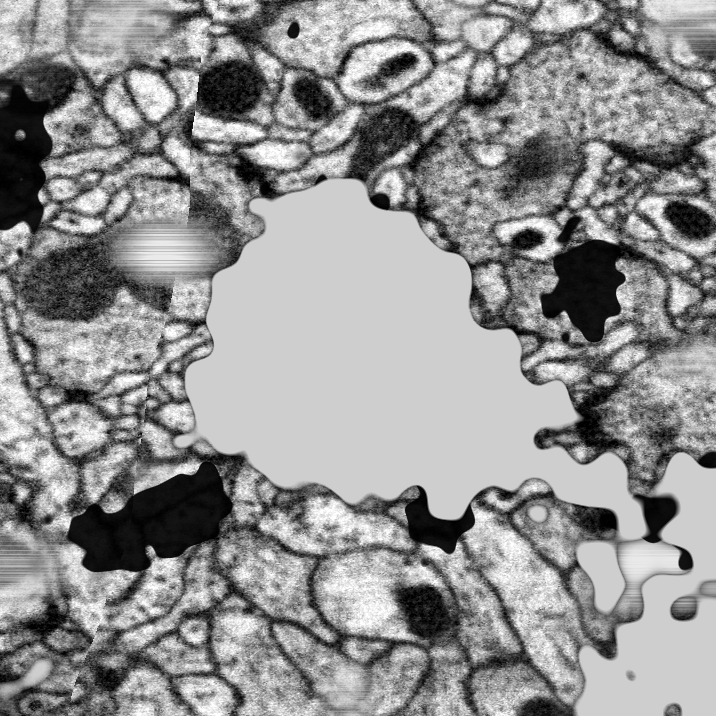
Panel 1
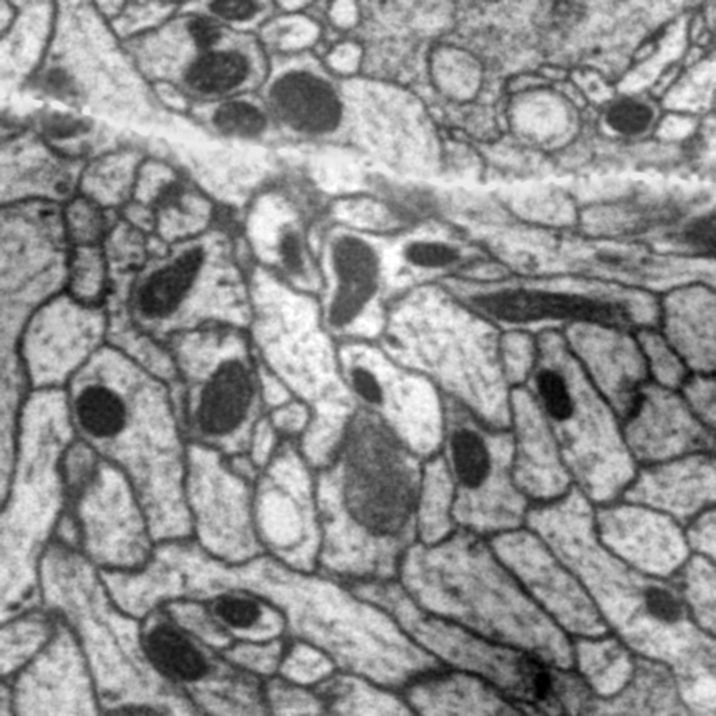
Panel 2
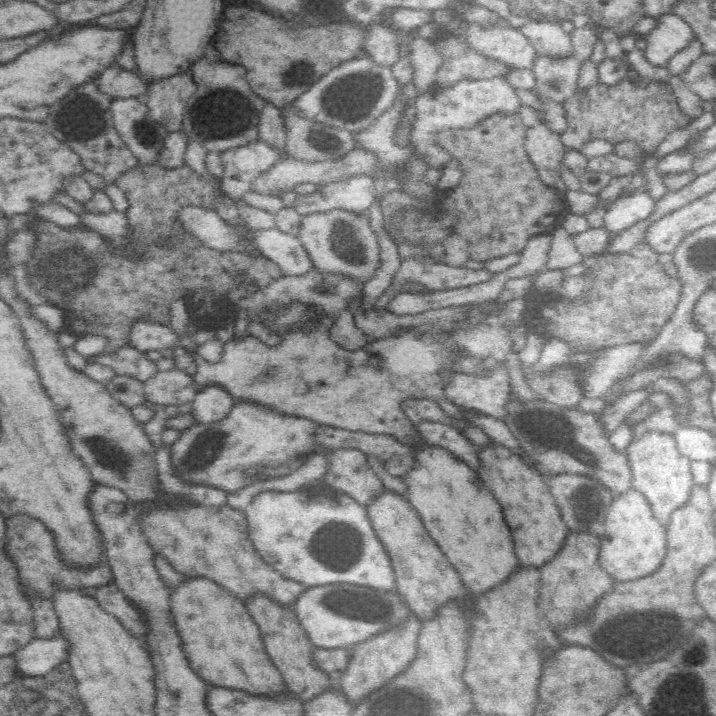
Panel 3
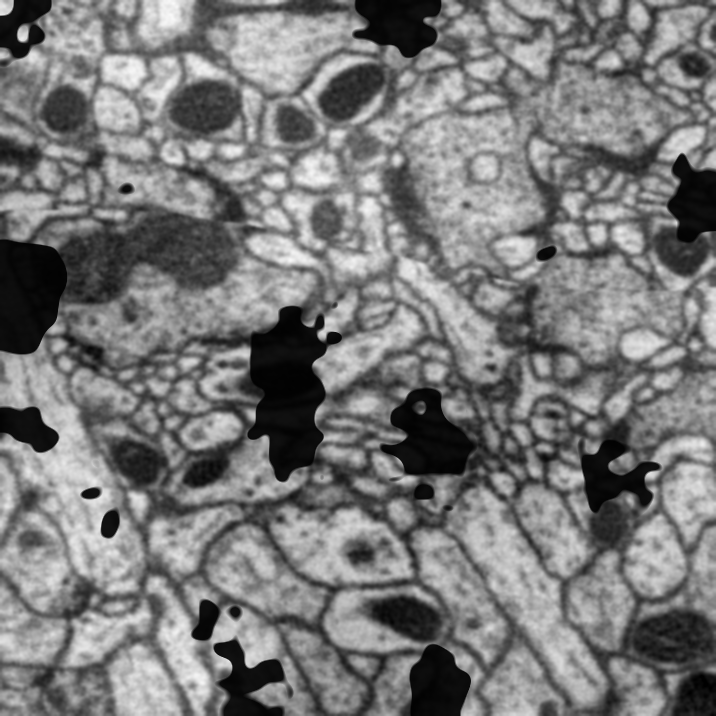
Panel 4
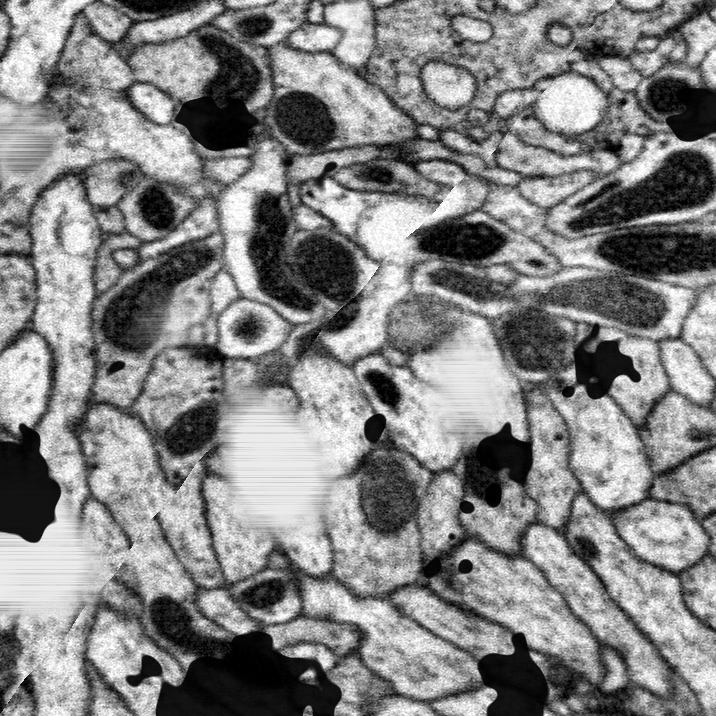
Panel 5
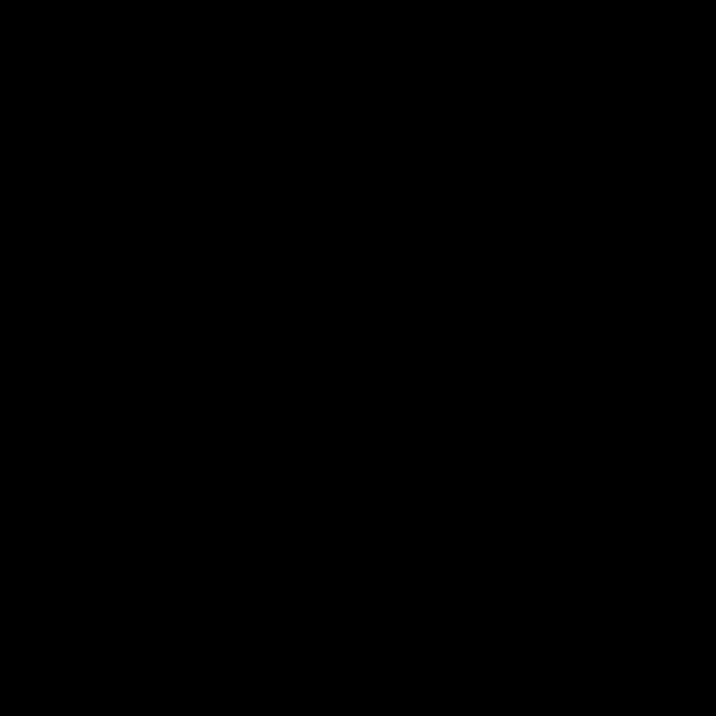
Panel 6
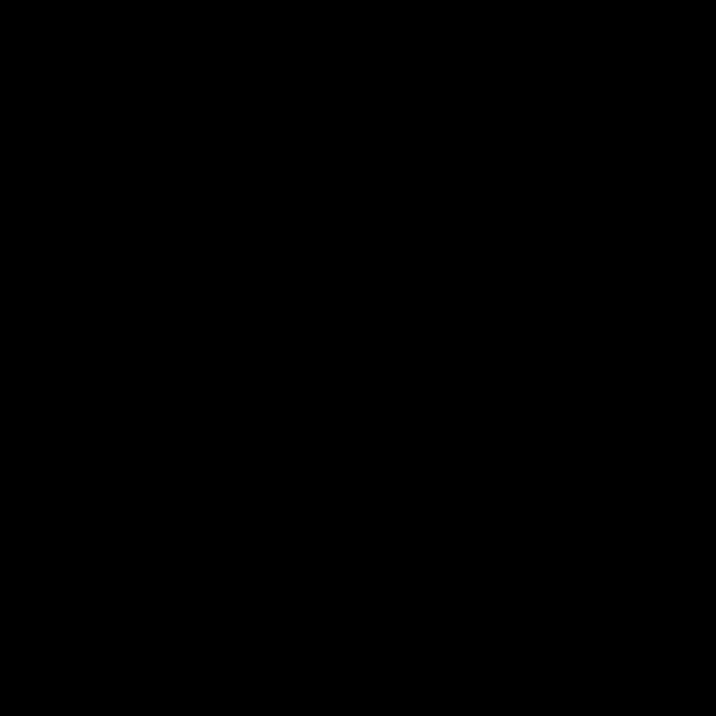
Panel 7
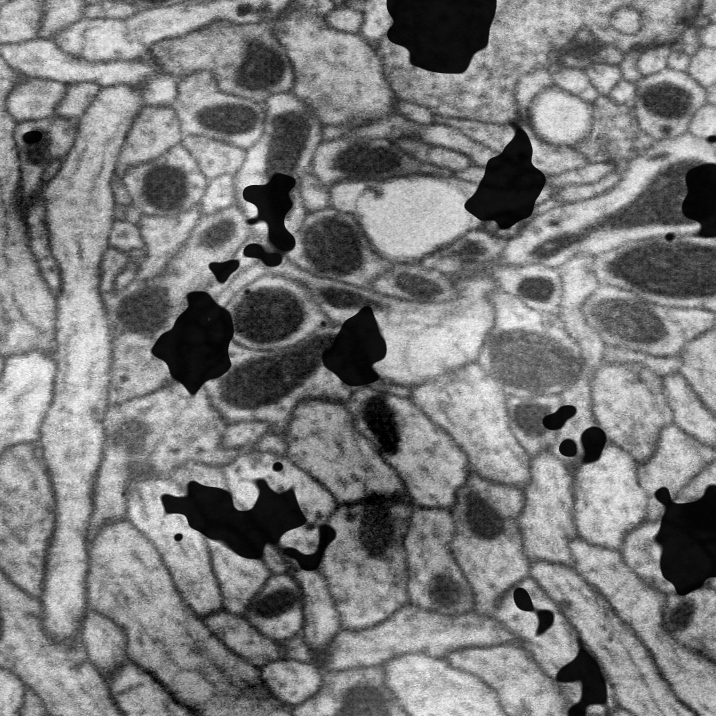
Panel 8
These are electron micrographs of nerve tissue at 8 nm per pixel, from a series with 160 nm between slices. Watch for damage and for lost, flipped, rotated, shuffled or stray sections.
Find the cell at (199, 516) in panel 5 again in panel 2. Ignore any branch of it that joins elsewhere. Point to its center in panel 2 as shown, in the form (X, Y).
(118, 408)

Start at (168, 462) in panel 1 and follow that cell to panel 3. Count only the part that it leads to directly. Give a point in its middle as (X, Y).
(254, 443)

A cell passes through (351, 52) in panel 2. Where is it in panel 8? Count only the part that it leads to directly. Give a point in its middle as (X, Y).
(378, 3)

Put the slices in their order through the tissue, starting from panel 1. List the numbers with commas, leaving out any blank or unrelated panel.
1, 4, 3, 8, 5, 2

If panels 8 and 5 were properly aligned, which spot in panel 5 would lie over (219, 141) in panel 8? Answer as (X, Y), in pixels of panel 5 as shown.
(206, 156)

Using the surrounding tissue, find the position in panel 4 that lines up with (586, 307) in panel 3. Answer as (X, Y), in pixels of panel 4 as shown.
(604, 309)

